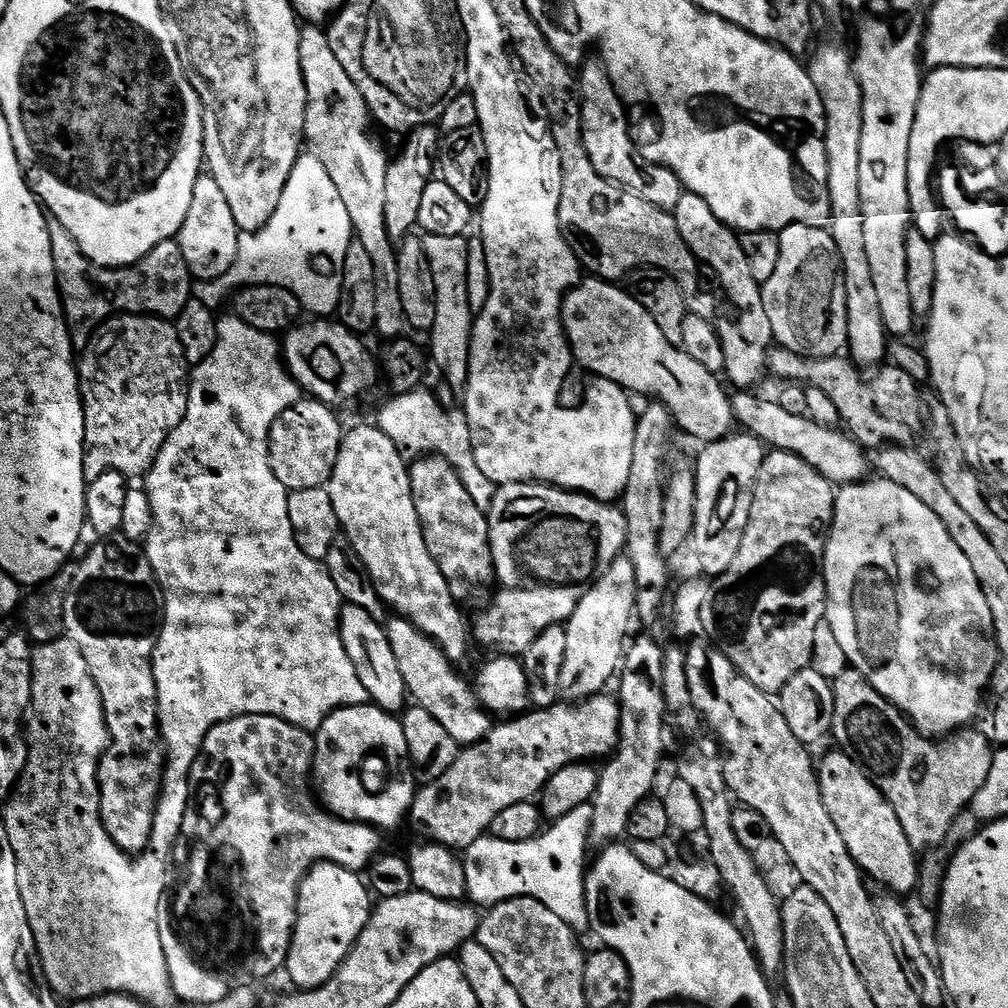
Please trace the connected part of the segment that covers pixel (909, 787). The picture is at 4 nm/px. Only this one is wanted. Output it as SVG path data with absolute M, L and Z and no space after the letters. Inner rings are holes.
M849 666L841 676L835 677L836 724L844 727L844 736L852 743L851 751L870 769L888 800L898 814L906 836L917 850L943 845L949 839L952 823L958 814L971 805L974 794L982 790L982 782L990 774L994 744L987 735L973 730L957 730L937 742L926 737L915 724L874 688L871 681L854 667Z

